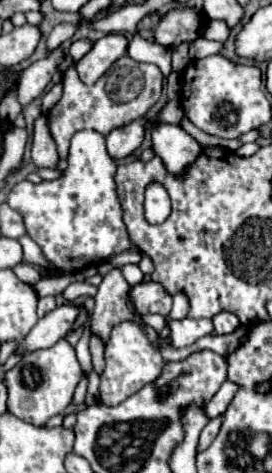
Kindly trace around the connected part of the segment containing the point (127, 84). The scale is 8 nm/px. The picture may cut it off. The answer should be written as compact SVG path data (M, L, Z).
M123 55L121 59L117 59L109 73L107 79L101 77L97 83L93 85L85 85L77 71L73 67L63 71L63 97L61 101L49 111L47 115L47 123L49 123L49 131L57 143L57 151L59 157L65 159L67 157L67 147L69 147L69 139L83 129L93 129L101 135L107 135L109 131L129 125L133 119L145 117L145 113L157 103L157 99L161 97L161 89L163 89L163 75L159 71L157 65L149 65L149 63L137 63L131 57Z

